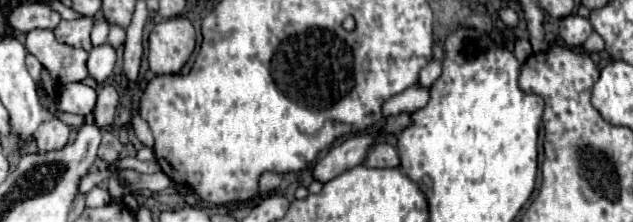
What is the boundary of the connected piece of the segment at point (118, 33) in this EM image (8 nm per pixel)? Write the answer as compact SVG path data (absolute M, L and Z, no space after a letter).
M110 25L110 33L108 33L108 45L112 45L114 49L118 49L122 43L124 43L124 37L126 37L126 31L122 27L114 27Z

